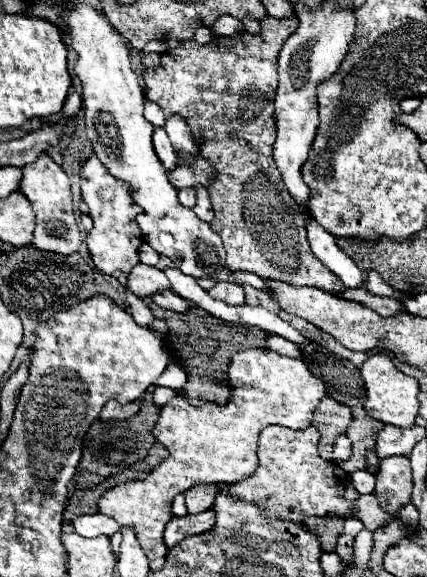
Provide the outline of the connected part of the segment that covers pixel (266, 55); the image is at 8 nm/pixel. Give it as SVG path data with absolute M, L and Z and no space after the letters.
M273 18L273 40L241 32L237 36L213 36L209 44L201 46L195 40L185 40L175 50L161 56L161 66L145 70L147 98L163 108L165 118L179 114L191 128L199 154L213 166L215 178L209 184L215 218L211 228L221 236L227 250L227 268L253 272L261 278L287 282L293 286L315 286L325 292L337 292L345 286L329 272L329 268L311 252L307 242L307 212L301 210L299 202L289 194L281 180L281 172L273 160L275 142L275 118L273 118L273 96L279 84L277 80L277 56L285 40L297 30L297 18L275 20Z

